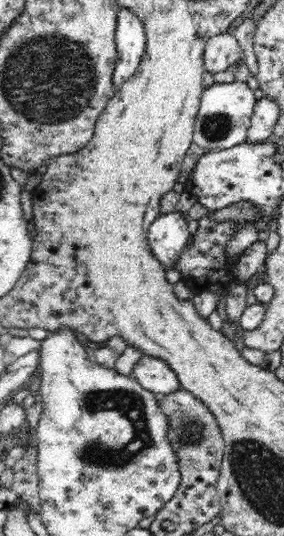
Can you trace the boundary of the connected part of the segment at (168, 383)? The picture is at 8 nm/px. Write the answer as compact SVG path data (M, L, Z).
M144 355L132 367L130 376L157 396L167 395L182 388L176 373L161 357Z

